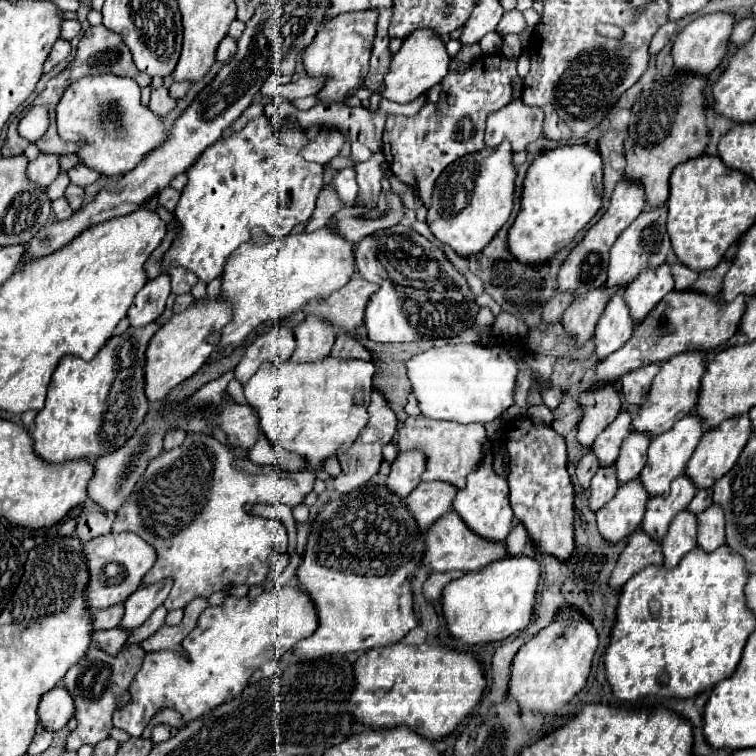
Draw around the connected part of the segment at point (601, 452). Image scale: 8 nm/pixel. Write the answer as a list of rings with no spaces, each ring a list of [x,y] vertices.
[[[621,411],[619,417],[591,445],[599,461],[599,467],[609,467],[615,463],[619,455],[619,447],[629,433],[631,433],[631,415],[627,411]]]

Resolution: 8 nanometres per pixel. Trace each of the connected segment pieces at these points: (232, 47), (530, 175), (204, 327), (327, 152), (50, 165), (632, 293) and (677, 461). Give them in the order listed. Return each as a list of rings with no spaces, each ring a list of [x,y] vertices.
[[[225,37],[225,39],[221,41],[219,49],[217,49],[217,61],[225,63],[227,59],[231,59],[231,57],[233,57],[233,53],[235,53],[235,51],[237,51],[237,43],[235,43],[231,37]]]
[[[561,145],[541,153],[527,169],[521,193],[521,213],[517,213],[507,245],[517,261],[527,265],[547,263],[559,249],[593,219],[601,207],[603,171],[601,155],[587,145]]]
[[[223,299],[195,301],[187,311],[177,313],[167,321],[155,337],[149,341],[145,351],[145,395],[149,401],[161,401],[173,387],[189,379],[211,355],[209,337],[221,331],[231,321],[231,307]]]
[[[323,127],[317,135],[315,141],[309,141],[305,145],[305,149],[301,149],[303,157],[307,161],[317,161],[317,163],[327,163],[331,161],[335,155],[339,155],[341,147],[343,147],[345,137],[337,131],[337,129],[327,129]]]
[[[41,153],[35,161],[27,165],[27,177],[33,179],[33,183],[47,187],[57,175],[61,173],[59,169],[59,157],[57,155],[45,155]]]
[[[661,265],[655,271],[645,271],[637,277],[637,281],[633,281],[625,291],[623,291],[623,299],[629,305],[631,317],[635,323],[641,323],[649,311],[653,307],[657,307],[657,303],[669,293],[673,291],[673,275],[669,271],[669,265]]]
[[[687,415],[683,419],[679,419],[673,429],[657,435],[651,439],[649,445],[649,459],[647,465],[643,467],[643,471],[639,473],[639,479],[647,491],[649,497],[657,497],[657,495],[667,495],[669,493],[669,485],[673,479],[677,479],[679,475],[685,473],[685,465],[691,457],[691,453],[695,451],[701,435],[703,435],[703,423],[699,421],[697,415]]]

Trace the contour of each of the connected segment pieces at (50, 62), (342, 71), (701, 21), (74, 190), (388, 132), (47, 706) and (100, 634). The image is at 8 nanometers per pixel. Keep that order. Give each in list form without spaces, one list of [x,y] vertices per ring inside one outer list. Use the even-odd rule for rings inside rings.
[[[57,39],[53,49],[51,49],[51,53],[49,53],[49,57],[47,57],[47,61],[45,61],[45,65],[43,65],[43,73],[49,73],[57,63],[61,63],[69,55],[69,51],[71,51],[69,41]]]
[[[377,11],[345,13],[327,21],[319,31],[313,43],[309,43],[301,55],[303,69],[311,77],[325,77],[325,85],[317,99],[323,103],[345,103],[365,81],[369,71],[369,55],[375,37]]]
[[[711,13],[695,19],[689,23],[675,39],[671,55],[673,55],[673,67],[675,71],[687,71],[691,75],[709,75],[725,57],[727,45],[729,45],[729,35],[733,29],[735,19],[727,13]]]
[[[69,185],[69,187],[67,187],[67,191],[65,191],[65,199],[69,201],[69,205],[71,205],[71,209],[73,209],[73,211],[81,209],[81,205],[83,205],[83,199],[85,199],[83,187]]]
[[[483,55],[467,69],[467,73],[449,73],[443,79],[437,103],[427,101],[415,117],[387,117],[383,133],[383,153],[387,163],[393,175],[417,191],[425,207],[429,207],[431,191],[441,171],[457,157],[485,147],[485,119],[491,111],[497,111],[511,101],[513,77],[517,77],[515,61],[505,59],[503,55]]]
[[[55,687],[41,697],[37,713],[39,713],[41,725],[55,733],[55,731],[63,729],[67,725],[67,721],[75,715],[73,699],[63,687]]]
[[[115,627],[111,631],[95,631],[93,633],[93,643],[97,643],[99,649],[109,651],[109,655],[111,655],[111,651],[113,653],[119,653],[119,649],[127,641],[127,637],[129,637],[129,633],[125,629]]]

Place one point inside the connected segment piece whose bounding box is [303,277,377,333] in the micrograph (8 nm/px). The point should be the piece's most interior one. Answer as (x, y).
(345, 308)

